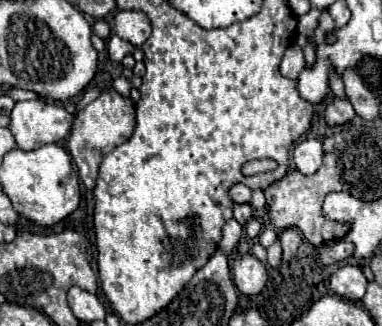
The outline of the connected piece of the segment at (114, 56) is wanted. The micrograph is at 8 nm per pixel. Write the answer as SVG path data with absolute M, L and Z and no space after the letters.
M112 34L112 36L108 38L108 54L110 54L110 60L120 62L126 54L132 54L132 52L134 52L134 46L132 46L130 42L122 40L120 36Z

